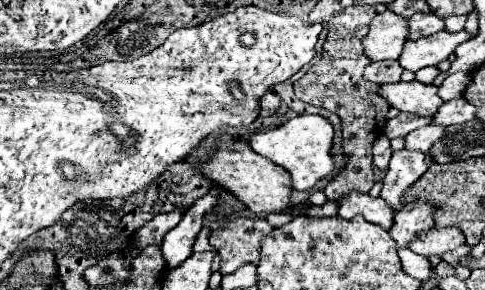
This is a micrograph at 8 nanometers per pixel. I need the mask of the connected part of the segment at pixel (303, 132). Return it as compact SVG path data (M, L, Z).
M299 115L285 121L279 127L249 135L249 147L255 153L271 159L275 165L289 171L291 185L295 191L307 191L319 179L333 173L333 157L329 155L331 143L333 143L333 125L321 115Z

